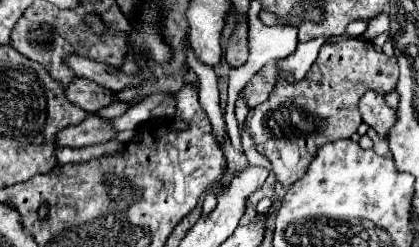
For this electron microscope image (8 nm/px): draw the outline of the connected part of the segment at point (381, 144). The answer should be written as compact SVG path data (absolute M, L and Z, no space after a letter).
M369 128L367 130L367 134L371 136L371 140L373 140L373 150L379 154L379 156L385 156L385 158L393 158L393 152L391 152L391 148L389 148L389 140L387 138L381 138L373 128Z

